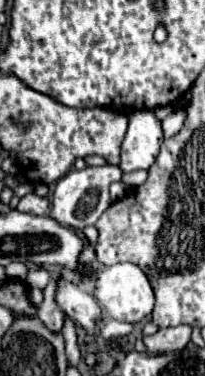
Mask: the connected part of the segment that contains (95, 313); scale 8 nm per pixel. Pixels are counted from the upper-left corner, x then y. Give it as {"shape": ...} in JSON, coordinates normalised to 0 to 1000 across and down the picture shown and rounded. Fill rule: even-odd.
{"shape":[[[322,742],[283,747],[273,806],[361,859],[400,864],[410,875],[459,875],[498,854],[498,822],[478,801],[439,779],[332,753]]]}

